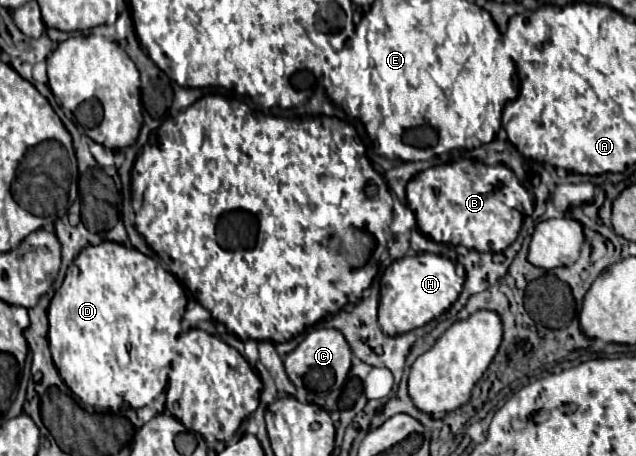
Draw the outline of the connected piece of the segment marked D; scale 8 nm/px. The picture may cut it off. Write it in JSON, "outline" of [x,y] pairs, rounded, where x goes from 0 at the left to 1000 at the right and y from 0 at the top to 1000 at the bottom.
{"outline":[[[170,526],[156,537],[140,537],[121,559],[99,625],[83,647],[74,686],[83,792],[112,862],[137,888],[181,906],[197,893],[222,897],[247,871],[247,857],[256,857],[272,787],[272,761],[285,726],[313,721],[329,730],[325,717],[338,715],[341,706],[303,651],[303,643],[294,632],[288,638],[278,612],[244,568],[219,555],[211,542]]]}

